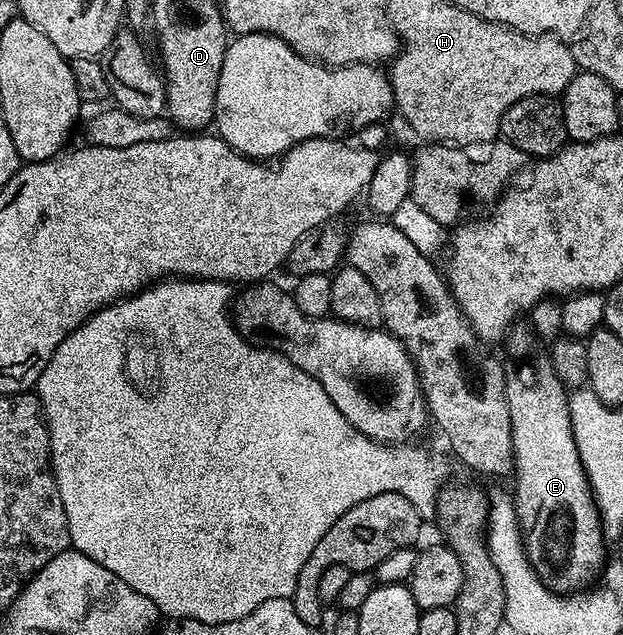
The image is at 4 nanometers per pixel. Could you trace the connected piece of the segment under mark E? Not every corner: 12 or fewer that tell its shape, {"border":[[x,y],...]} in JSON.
{"border":[[513,324],[516,518],[540,582],[580,591],[606,534],[569,394]]}

